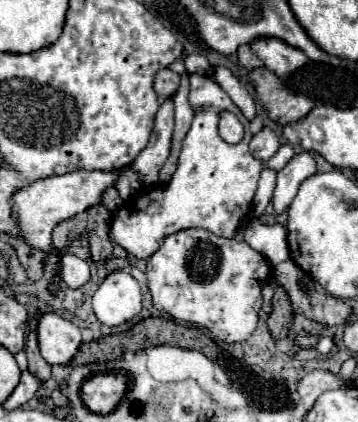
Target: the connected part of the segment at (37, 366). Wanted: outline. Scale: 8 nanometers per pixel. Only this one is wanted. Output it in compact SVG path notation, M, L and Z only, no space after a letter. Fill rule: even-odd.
M36 319L30 325L30 335L28 335L28 343L26 343L26 355L28 355L28 371L38 377L40 383L50 379L50 365L44 361L44 357L38 351L38 343L36 343Z

